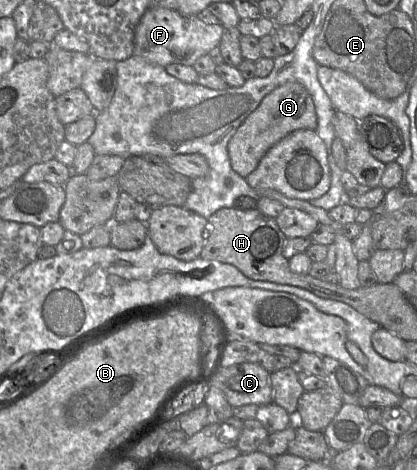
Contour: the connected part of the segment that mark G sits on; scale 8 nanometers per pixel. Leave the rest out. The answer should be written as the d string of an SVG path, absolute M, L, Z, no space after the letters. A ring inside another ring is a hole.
M286 82L266 95L259 106L244 120L228 142L232 169L246 178L258 166L266 152L281 139L297 130L316 130L317 114L313 98L304 85Z

